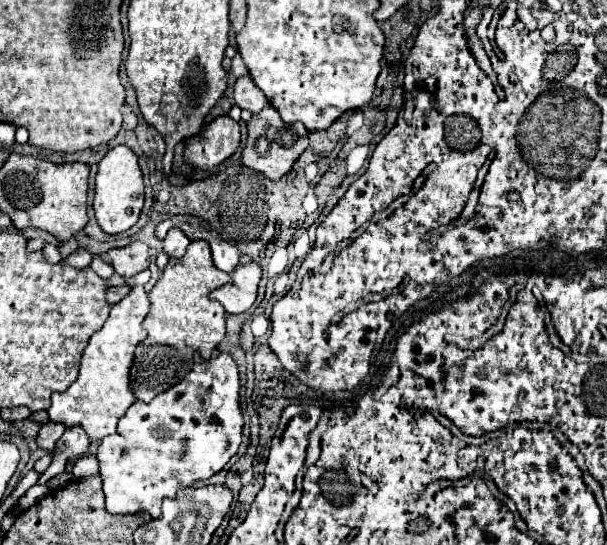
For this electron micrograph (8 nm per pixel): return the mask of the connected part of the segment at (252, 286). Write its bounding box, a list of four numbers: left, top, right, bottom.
[210,262,262,314]

